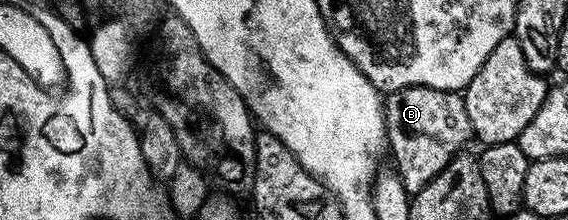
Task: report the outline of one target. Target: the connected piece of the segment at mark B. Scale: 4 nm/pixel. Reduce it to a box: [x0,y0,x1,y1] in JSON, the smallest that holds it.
[384,86,470,194]

